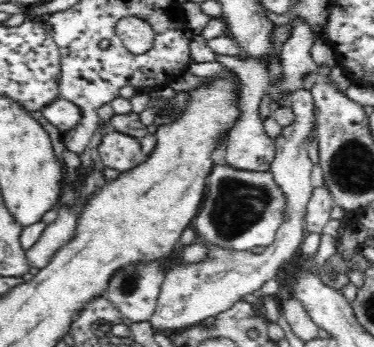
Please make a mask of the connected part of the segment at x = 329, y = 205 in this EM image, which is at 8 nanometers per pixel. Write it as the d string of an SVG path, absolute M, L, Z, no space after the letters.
M326 185L313 188L303 220L306 233L322 234L323 228L331 221L330 212L334 206L334 197Z

